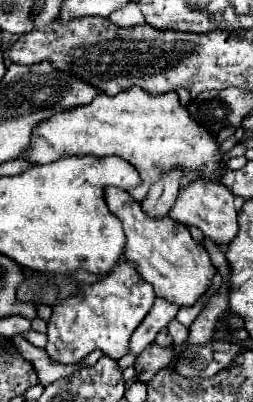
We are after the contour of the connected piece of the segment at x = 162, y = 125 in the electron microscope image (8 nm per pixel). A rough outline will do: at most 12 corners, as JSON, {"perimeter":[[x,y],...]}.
{"perimeter":[[174,91],[98,93],[40,121],[22,159],[116,155],[142,201],[162,169],[218,181],[220,143]]}

